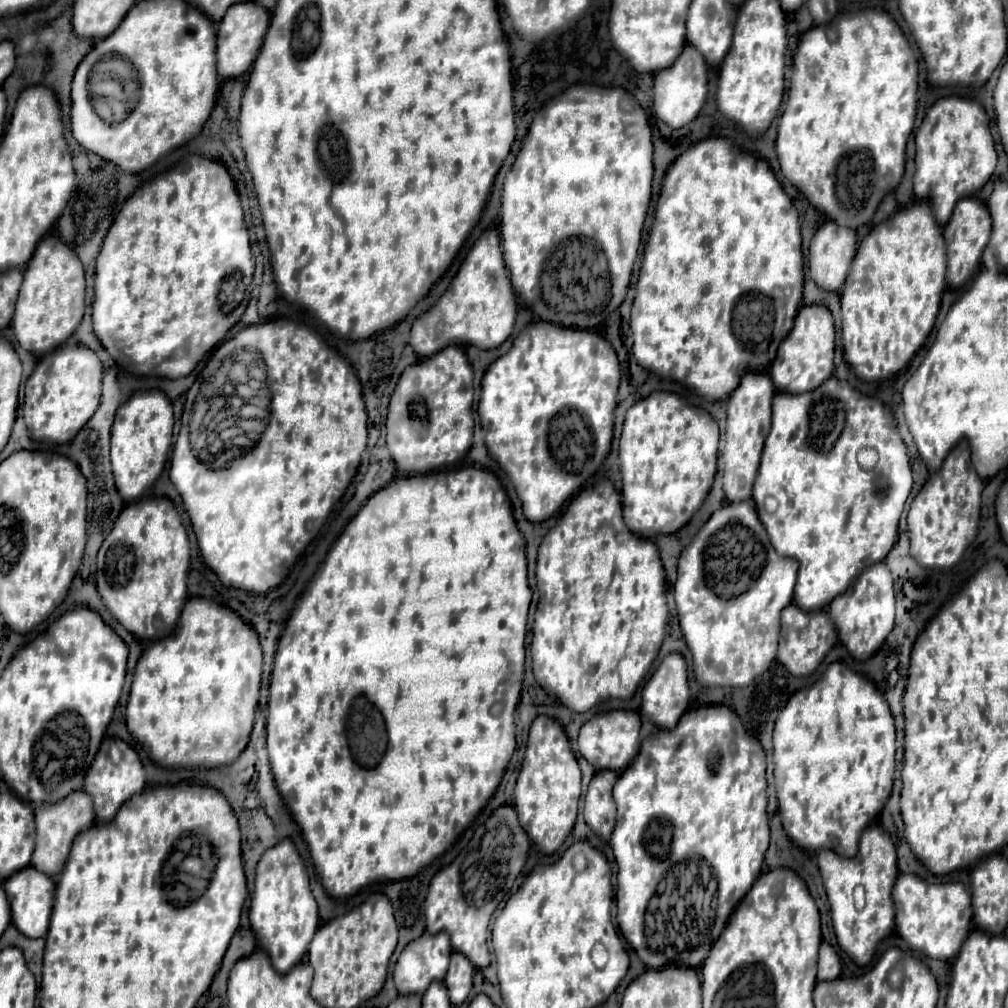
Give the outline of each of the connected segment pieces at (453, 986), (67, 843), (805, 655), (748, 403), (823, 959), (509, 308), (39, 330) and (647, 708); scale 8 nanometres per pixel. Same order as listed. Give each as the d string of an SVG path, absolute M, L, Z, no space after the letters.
M453 952L449 972L445 976L451 1004L457 1006L467 1000L473 986L473 974L475 974L475 966L469 962L469 958L461 952Z
M75 790L71 792L67 798L55 802L55 804L43 804L43 806L35 806L35 826L37 826L37 844L35 844L35 854L31 856L31 866L37 868L39 872L47 874L47 876L59 876L65 860L69 856L71 850L71 842L73 838L89 828L93 824L95 812L91 806L91 796L85 790Z
M789 604L781 612L781 628L779 628L779 652L777 660L793 674L793 676L807 676L811 674L825 654L835 644L835 624L831 622L827 612L803 612L795 604Z
M747 372L743 374L739 386L731 392L727 400L727 426L725 426L725 472L723 472L723 490L729 502L749 500L753 480L759 468L761 450L765 438L771 430L771 400L775 394L775 386L771 386L771 378L765 372Z
M827 942L819 948L819 966L817 966L817 980L835 980L841 974L841 962L835 948Z
M487 228L465 256L445 294L427 312L415 318L409 344L423 358L439 352L449 344L473 344L483 350L495 348L509 338L515 324L515 314L517 296L511 290L507 266L503 266L499 232L495 228Z
M47 236L35 248L25 268L25 280L19 292L11 328L21 348L43 356L59 348L79 326L85 310L85 270L79 258L59 236Z
M669 654L663 658L663 662L653 672L651 680L647 680L643 692L641 692L643 704L641 714L647 716L651 722L655 722L659 728L671 730L677 726L681 714L687 710L689 704L689 680L687 680L687 664L681 654Z

